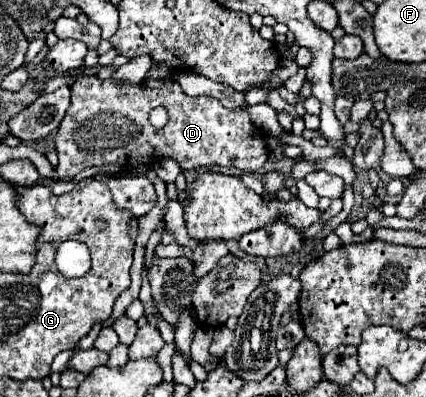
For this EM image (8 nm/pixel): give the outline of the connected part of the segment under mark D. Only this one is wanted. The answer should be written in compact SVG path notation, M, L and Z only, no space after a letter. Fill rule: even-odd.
M82 76L70 90L72 102L54 140L60 158L58 180L72 180L88 166L150 166L162 156L174 158L184 172L210 166L234 166L242 172L256 172L270 156L266 132L250 120L246 110L228 110L220 100L210 96L192 98L182 92L178 82L166 82L150 90L144 86L116 86L112 80ZM158 106L166 108L168 122L162 128L152 128L148 116Z

